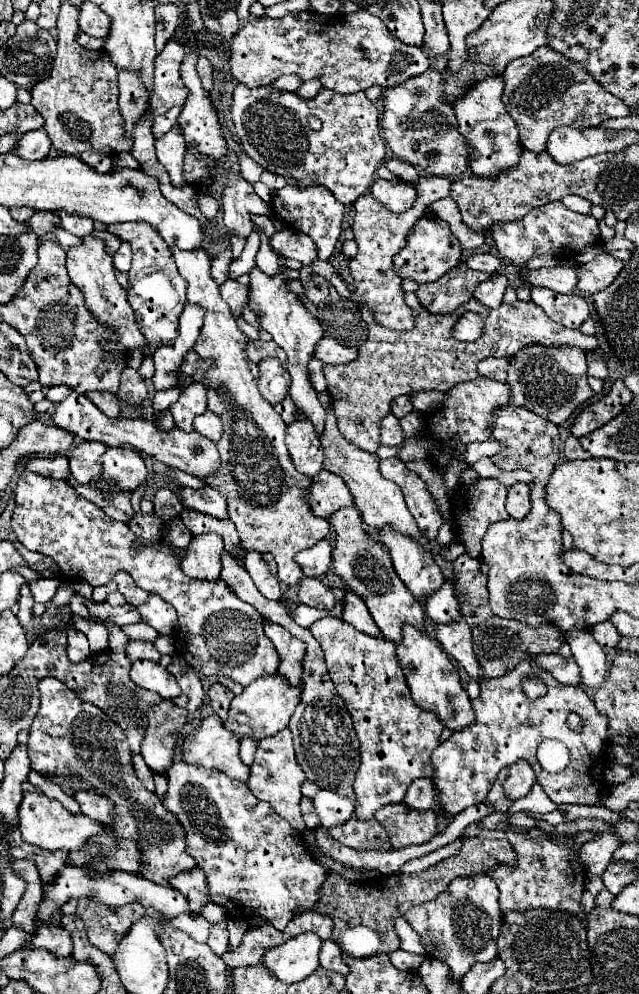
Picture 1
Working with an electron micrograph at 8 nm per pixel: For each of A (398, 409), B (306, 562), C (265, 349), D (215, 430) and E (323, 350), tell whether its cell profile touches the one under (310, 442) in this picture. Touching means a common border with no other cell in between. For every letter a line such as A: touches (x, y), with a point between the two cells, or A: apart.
A: apart
B: apart
C: apart
D: apart
E: apart

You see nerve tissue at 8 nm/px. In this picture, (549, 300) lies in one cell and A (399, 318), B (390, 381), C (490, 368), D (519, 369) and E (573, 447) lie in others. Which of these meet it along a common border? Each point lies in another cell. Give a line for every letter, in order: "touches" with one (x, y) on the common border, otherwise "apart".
A: apart
B: touches (552, 319)
C: apart
D: apart
E: apart

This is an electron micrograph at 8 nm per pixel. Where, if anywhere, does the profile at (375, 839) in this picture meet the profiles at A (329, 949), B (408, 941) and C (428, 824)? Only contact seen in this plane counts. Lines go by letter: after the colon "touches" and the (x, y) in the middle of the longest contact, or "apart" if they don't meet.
A: apart
B: apart
C: touches (385, 831)

